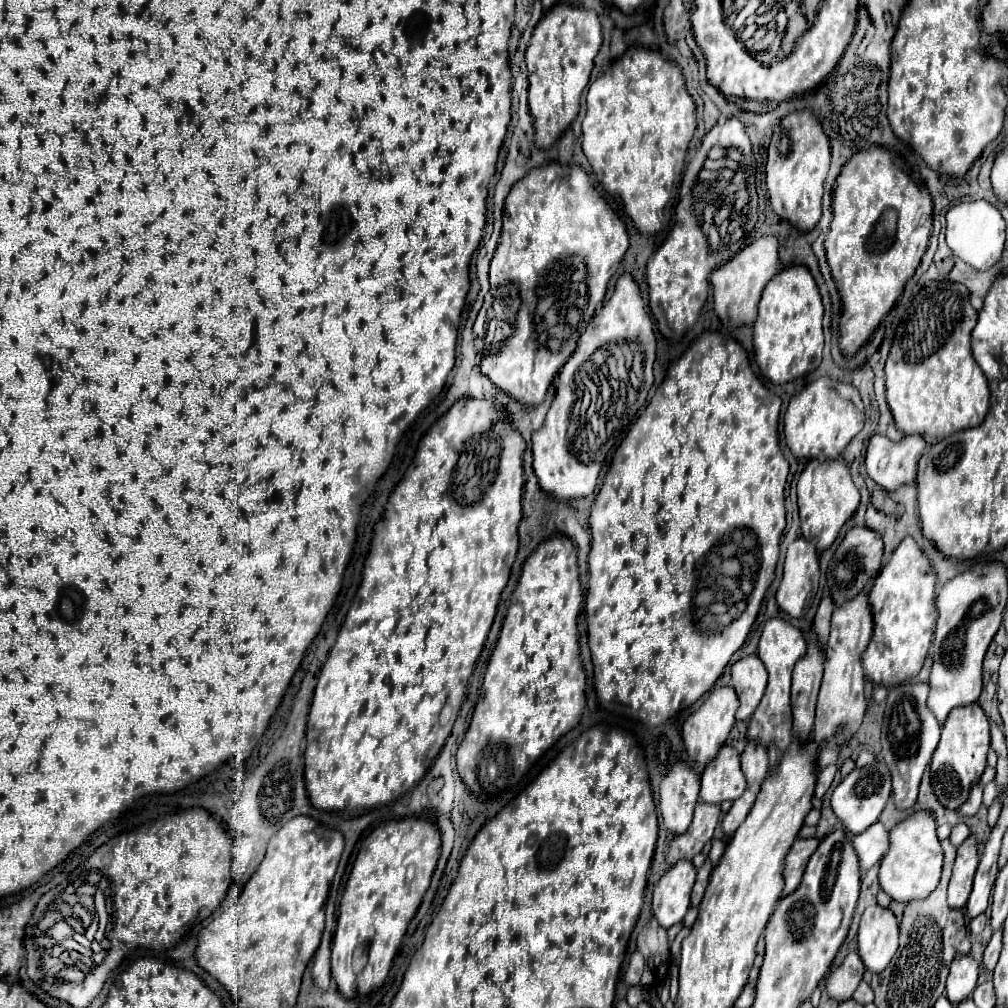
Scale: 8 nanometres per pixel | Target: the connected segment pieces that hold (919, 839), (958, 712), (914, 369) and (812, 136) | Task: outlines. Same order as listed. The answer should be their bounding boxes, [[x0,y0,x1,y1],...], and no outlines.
[[880,813,942,901],[930,703,990,809],[886,279,990,445],[768,111,830,233]]

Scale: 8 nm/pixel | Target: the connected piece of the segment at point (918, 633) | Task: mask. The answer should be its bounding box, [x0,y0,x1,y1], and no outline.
[862,537,936,685]

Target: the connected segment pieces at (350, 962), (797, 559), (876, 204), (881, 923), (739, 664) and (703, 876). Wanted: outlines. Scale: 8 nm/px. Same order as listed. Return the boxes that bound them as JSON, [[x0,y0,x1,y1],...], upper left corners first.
[[332,817,440,997],[776,537,820,619],[824,147,932,357],[858,907,898,973],[730,655,768,721],[692,861,712,907]]

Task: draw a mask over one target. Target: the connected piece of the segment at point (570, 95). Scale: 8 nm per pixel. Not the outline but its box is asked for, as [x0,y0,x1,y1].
[526,3,602,149]

